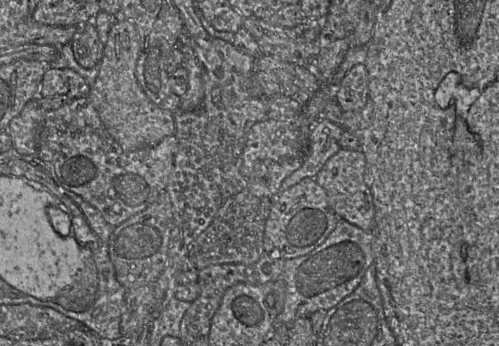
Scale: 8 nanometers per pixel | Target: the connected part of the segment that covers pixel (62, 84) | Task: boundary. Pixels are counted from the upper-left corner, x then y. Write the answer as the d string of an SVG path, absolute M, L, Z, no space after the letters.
M48 68L41 82L38 97L66 95L70 98L87 97L90 86L85 79L69 68Z

